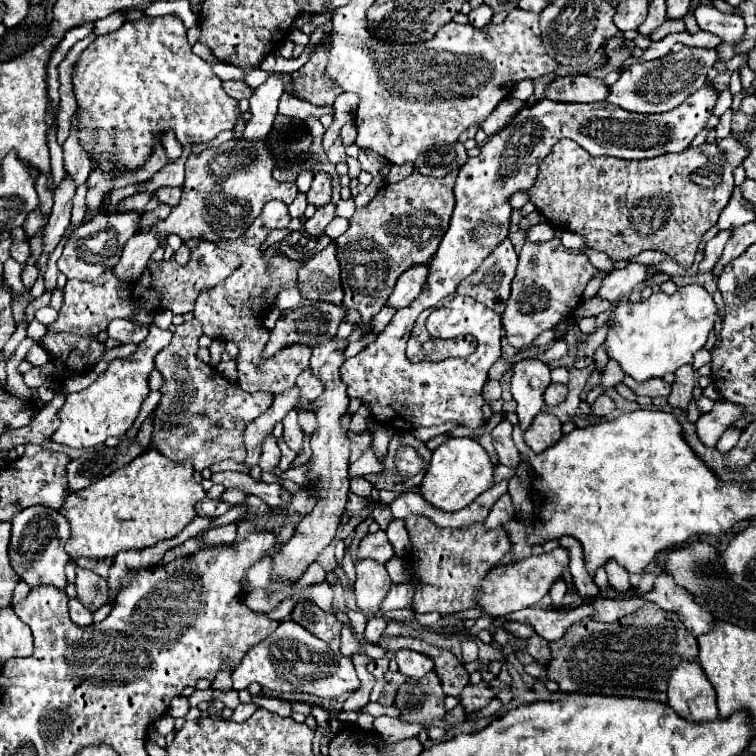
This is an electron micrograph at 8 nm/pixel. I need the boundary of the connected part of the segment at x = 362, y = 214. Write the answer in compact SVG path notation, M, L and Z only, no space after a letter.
M415 169L407 179L383 185L373 201L367 207L357 209L349 219L347 233L335 239L345 291L343 305L361 313L361 321L367 327L363 339L371 333L373 317L389 301L397 277L409 265L427 263L435 255L453 213L453 185L457 175L458 169L445 177L423 175Z

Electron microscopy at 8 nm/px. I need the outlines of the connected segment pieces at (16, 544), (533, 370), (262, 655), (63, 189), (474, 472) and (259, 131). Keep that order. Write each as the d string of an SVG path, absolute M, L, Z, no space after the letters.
M35 505L21 509L13 517L13 529L11 529L11 545L9 545L9 557L11 565L15 565L15 571L23 581L27 581L31 587L35 585L55 585L57 589L65 589L67 577L65 577L65 565L69 561L69 555L65 551L65 543L71 537L71 529L67 525L67 519L61 517L59 511Z
M525 359L513 365L513 399L517 401L519 427L524 434L535 417L545 407L545 389L551 383L551 367L539 359Z
M287 619L283 621L275 633L271 633L265 641L253 645L239 665L231 673L233 689L247 689L249 683L259 683L273 691L303 691L319 697L339 697L347 691L359 689L359 677L351 663L351 657L333 655L325 641L319 641L313 633L303 629L299 623Z
M65 173L61 185L55 189L55 203L53 203L53 213L49 217L47 229L45 229L45 239L43 239L43 255L39 259L39 271L45 273L47 269L47 259L61 241L65 229L69 227L71 221L71 209L73 209L73 197L77 191L77 183L71 183L69 173Z
M451 437L433 451L431 465L421 483L421 495L443 511L457 511L467 507L477 495L493 487L495 463L491 455L469 437Z
M277 75L269 77L263 85L255 89L253 97L249 99L251 119L247 121L243 139L257 141L271 131L273 121L277 117L277 105L279 105L281 93L283 93L283 81Z

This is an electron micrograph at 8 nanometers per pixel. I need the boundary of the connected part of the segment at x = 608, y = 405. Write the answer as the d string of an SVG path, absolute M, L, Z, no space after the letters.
M599 395L597 401L591 405L591 413L597 417L607 417L607 415L611 415L613 409L615 409L615 401L607 395Z

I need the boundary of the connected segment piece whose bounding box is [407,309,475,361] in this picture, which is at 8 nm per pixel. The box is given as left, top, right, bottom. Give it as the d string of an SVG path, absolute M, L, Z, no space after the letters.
M425 309L409 337L407 357L409 361L443 361L449 357L467 357L475 351L473 337L457 337L457 339L435 339L425 329L425 319L429 317L431 309Z

